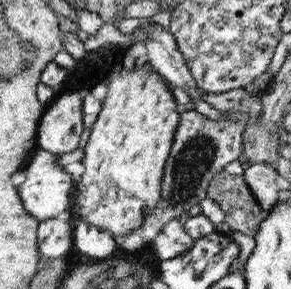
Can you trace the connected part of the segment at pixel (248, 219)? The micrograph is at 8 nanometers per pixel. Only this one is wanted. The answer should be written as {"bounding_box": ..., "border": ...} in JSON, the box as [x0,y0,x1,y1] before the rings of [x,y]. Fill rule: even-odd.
{"bounding_box":[206,170,268,235],"border":[[[224,170],[210,181],[206,198],[216,201],[222,207],[230,230],[248,235],[256,234],[268,212],[260,207],[243,175],[230,174]]]}

